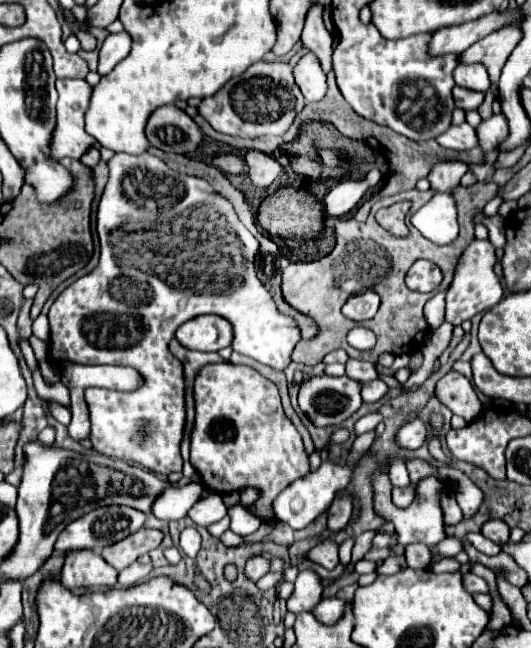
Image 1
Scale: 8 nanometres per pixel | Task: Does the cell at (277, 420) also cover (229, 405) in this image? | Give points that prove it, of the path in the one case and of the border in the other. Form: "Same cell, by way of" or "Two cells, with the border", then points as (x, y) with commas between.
Same cell, by way of (253, 410)

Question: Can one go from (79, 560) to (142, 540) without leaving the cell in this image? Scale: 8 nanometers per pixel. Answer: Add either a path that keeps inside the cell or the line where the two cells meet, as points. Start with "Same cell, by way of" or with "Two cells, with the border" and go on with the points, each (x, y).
Two cells, with the border (100, 551), (103, 556), (103, 559), (105, 559), (105, 561), (109, 563), (109, 565), (112, 565), (118, 572)

